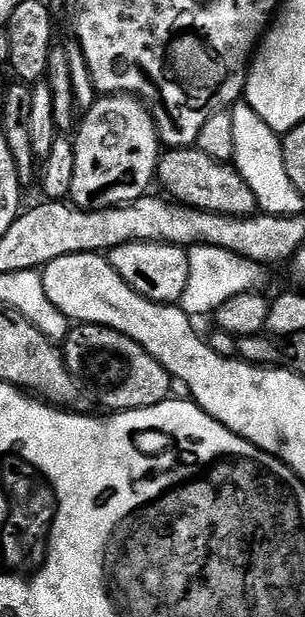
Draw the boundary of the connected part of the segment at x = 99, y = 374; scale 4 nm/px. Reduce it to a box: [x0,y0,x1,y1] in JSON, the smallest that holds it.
[61,324,171,412]

